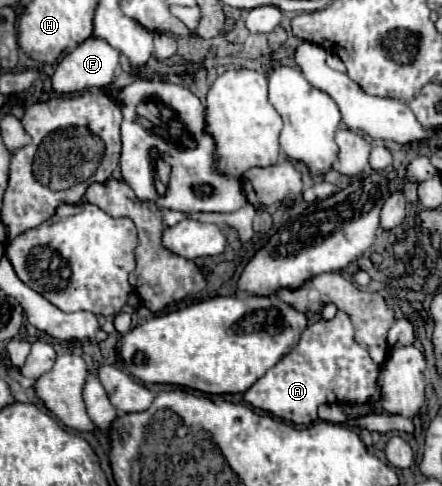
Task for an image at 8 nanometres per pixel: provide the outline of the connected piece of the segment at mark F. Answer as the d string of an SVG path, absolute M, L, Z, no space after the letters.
M88 38L68 52L52 74L52 88L60 94L84 92L94 86L106 86L114 80L120 52L102 38Z

